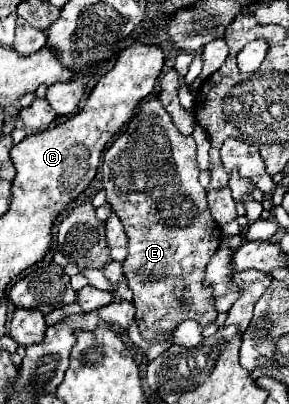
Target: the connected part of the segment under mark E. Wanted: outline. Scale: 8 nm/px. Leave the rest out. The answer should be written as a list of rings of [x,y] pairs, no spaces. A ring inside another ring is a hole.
[[[159,98],[143,102],[139,112],[127,124],[125,132],[105,152],[101,174],[107,192],[107,202],[113,206],[113,212],[123,222],[125,232],[129,236],[129,258],[123,262],[123,268],[129,280],[129,288],[135,294],[133,306],[137,326],[141,330],[141,336],[151,344],[147,356],[149,360],[153,360],[171,346],[173,330],[183,320],[195,320],[201,324],[201,328],[215,322],[219,312],[215,310],[213,290],[203,286],[203,278],[209,258],[221,244],[221,228],[213,220],[207,208],[205,188],[199,184],[195,140],[193,136],[183,136],[175,128],[169,112],[163,108]],[[159,332],[167,332],[167,338],[159,340]]]

